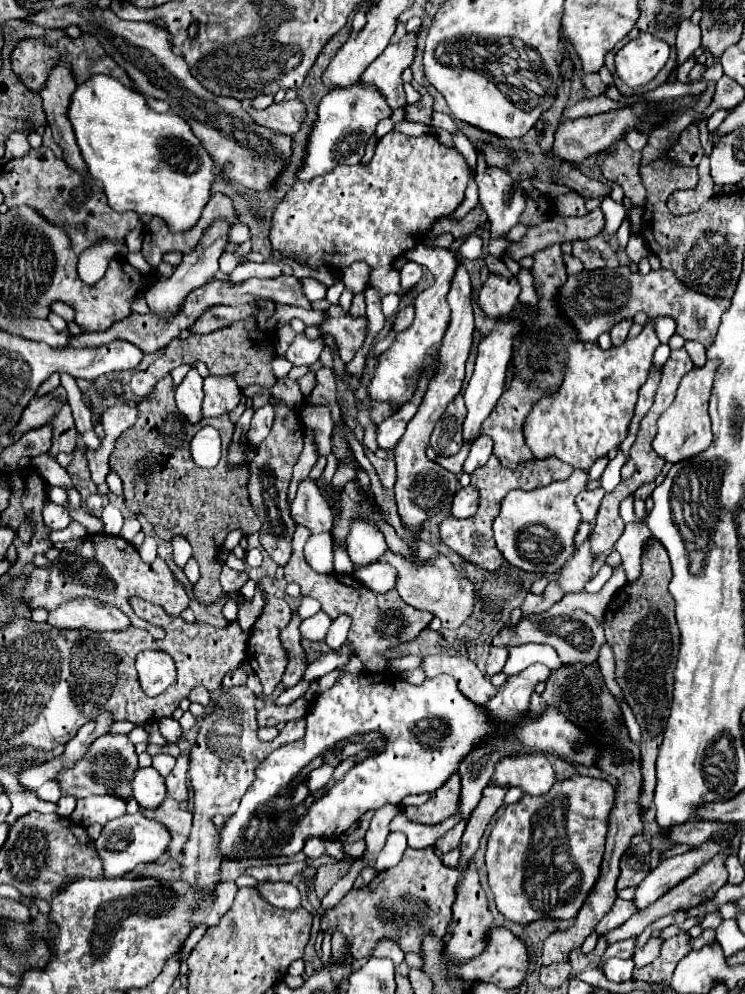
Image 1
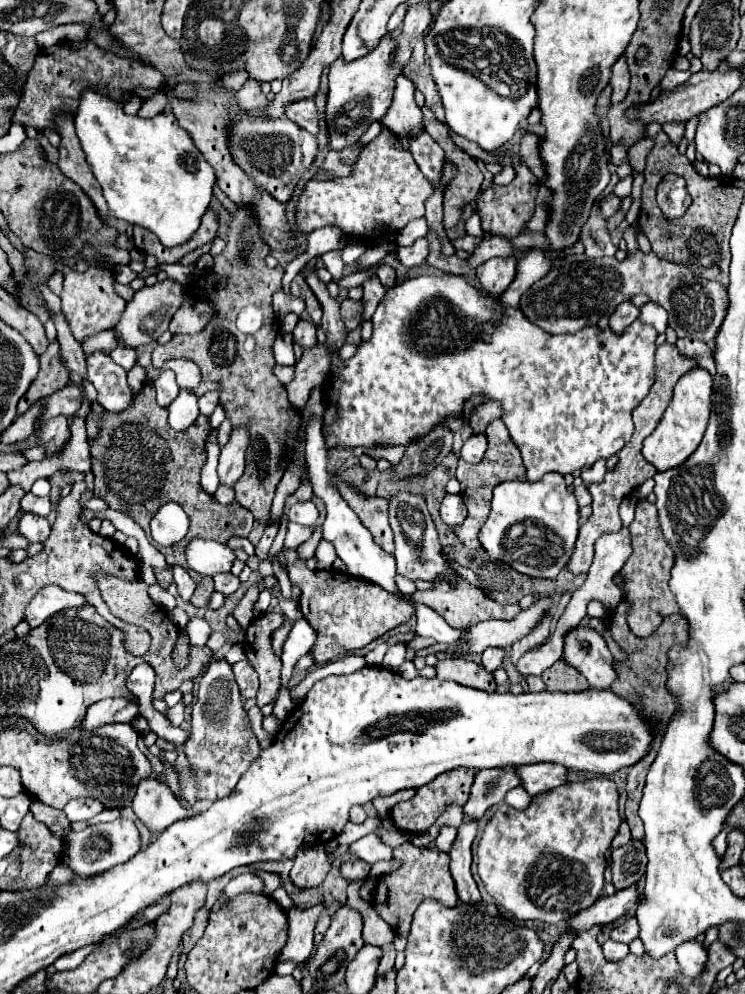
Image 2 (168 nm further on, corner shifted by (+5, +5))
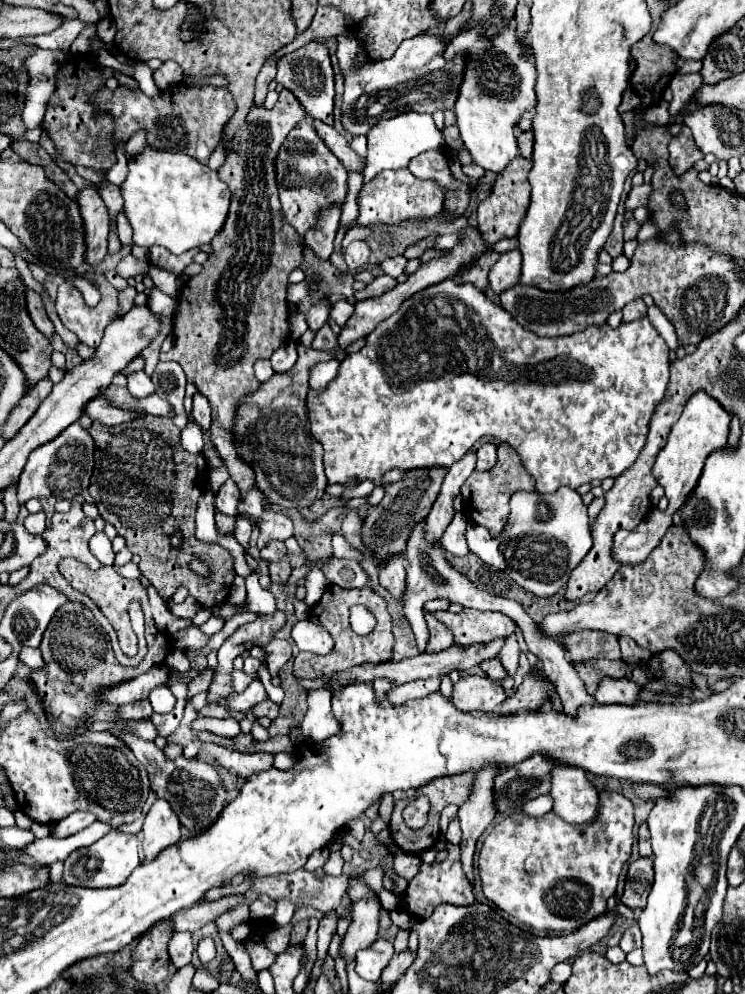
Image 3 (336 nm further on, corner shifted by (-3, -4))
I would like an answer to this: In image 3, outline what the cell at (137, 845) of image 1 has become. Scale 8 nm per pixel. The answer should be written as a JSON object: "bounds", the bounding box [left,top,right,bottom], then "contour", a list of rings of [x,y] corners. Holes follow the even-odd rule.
{"bounds":[62,831,140,887],"contour":[[[110,831],[96,843],[76,849],[68,859],[64,861],[64,871],[62,871],[62,881],[68,885],[76,887],[116,887],[122,885],[128,875],[140,865],[138,857],[138,837],[136,835],[126,835],[120,831]]]}

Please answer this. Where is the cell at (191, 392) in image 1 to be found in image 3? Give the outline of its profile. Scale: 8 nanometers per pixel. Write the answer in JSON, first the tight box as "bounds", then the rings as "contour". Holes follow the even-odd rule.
{"bounds":[182,423,204,453],"contour":[[[188,423],[186,429],[182,431],[182,447],[188,453],[202,453],[204,439],[202,439],[202,429],[198,423]]]}

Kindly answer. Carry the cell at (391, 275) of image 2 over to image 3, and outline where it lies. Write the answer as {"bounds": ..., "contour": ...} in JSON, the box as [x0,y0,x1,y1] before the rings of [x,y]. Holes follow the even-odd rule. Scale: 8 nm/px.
{"bounds":[354,275,396,301],"contour":[[[380,275],[380,277],[372,279],[372,283],[368,283],[362,291],[356,291],[354,297],[356,297],[356,301],[364,301],[364,299],[370,299],[370,297],[380,297],[386,291],[390,291],[394,285],[396,285],[396,279],[394,277]]]}

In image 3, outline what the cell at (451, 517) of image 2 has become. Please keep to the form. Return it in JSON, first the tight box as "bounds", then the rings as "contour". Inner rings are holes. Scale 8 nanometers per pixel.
{"bounds":[440,513,468,557],"contour":[[[456,513],[440,541],[440,545],[446,553],[452,553],[456,557],[464,557],[468,553],[468,545],[466,545],[466,537],[464,537],[466,525],[468,525],[468,519],[464,517],[464,513]]]}

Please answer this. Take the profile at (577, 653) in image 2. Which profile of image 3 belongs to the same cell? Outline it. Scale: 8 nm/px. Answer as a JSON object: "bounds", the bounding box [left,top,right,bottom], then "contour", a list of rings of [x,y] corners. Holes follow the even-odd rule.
{"bounds":[594,677,640,705],"contour":[[[604,677],[594,693],[596,703],[600,705],[638,705],[640,701],[640,685],[630,679],[612,679]]]}

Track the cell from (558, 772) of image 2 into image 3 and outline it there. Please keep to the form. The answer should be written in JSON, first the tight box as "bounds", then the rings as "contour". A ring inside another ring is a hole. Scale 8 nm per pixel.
{"bounds":[552,767,598,823],"contour":[[[556,767],[552,771],[554,811],[566,823],[594,821],[598,813],[598,791],[586,779],[586,773],[576,767]]]}

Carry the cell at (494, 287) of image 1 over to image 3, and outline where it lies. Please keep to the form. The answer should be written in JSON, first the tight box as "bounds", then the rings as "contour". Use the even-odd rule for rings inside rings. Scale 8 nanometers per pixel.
{"bounds":[490,249,522,295],"contour":[[[518,249],[506,251],[500,255],[500,259],[490,269],[490,287],[496,295],[500,295],[504,289],[516,285],[520,281],[520,263],[522,255]]]}

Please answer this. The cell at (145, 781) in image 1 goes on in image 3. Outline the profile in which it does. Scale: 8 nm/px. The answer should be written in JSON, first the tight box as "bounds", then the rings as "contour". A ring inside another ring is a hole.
{"bounds":[142,799,180,861],"contour":[[[156,799],[150,807],[144,825],[142,825],[142,849],[146,861],[158,857],[170,845],[176,845],[180,839],[180,821],[176,813],[170,809],[168,801]]]}

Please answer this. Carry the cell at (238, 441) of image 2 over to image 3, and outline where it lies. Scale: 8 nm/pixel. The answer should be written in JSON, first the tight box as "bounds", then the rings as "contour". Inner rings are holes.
{"bounds":[216,481,238,515],"contour":[[[226,481],[216,495],[216,511],[224,515],[236,515],[236,505],[238,505],[238,487],[234,481]]]}

